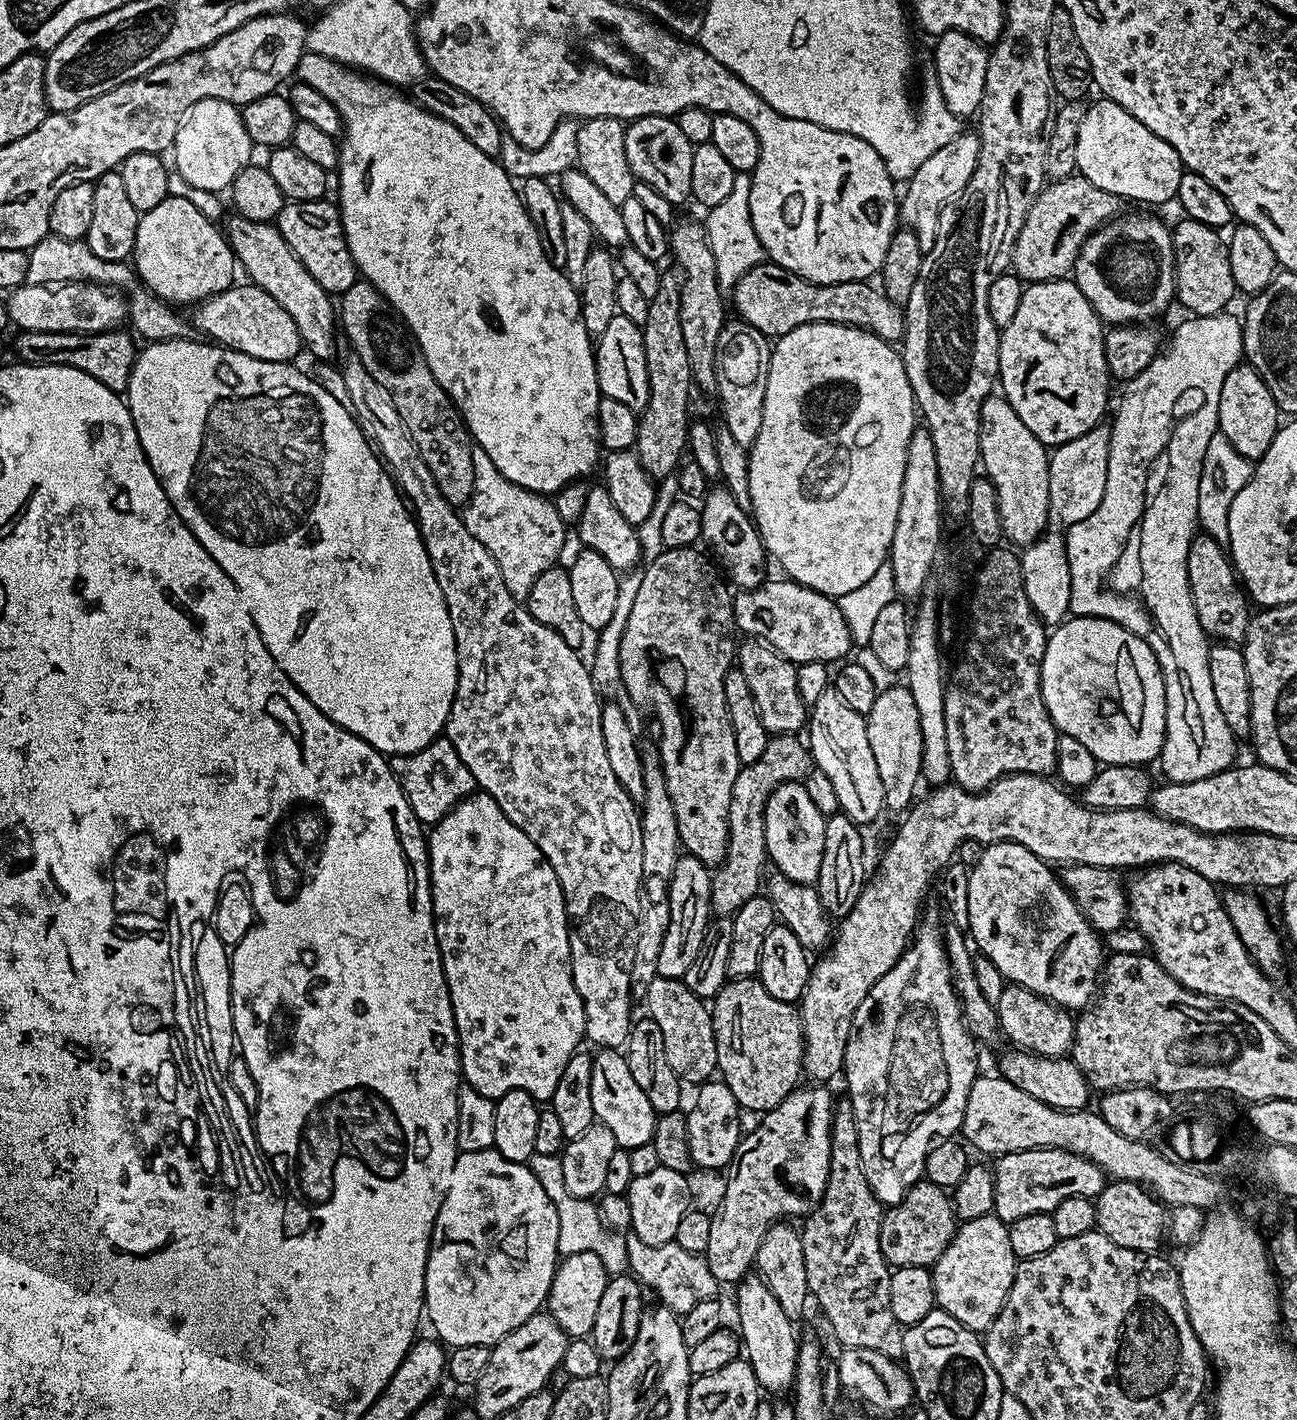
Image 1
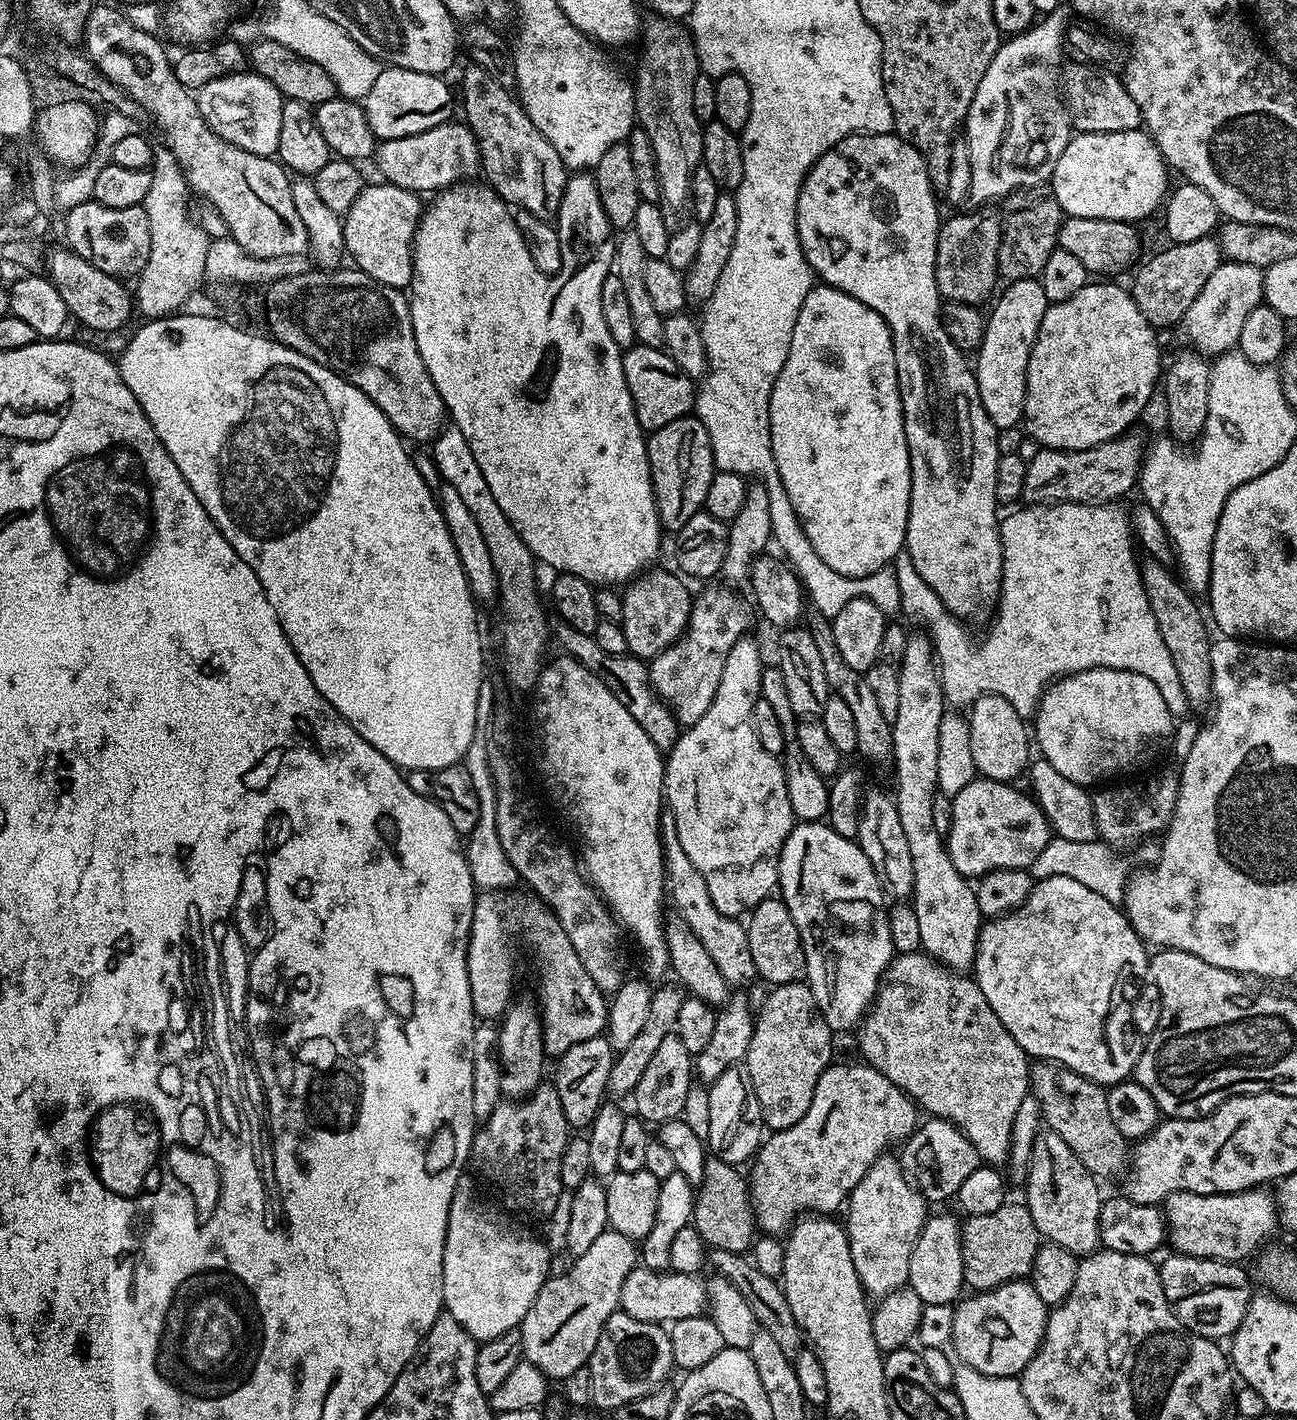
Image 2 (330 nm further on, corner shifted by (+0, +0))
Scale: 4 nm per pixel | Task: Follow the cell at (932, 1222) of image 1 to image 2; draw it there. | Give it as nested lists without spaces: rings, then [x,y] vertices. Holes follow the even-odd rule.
[[[1005,1202],[994,1214],[969,1216],[960,1229],[964,1274],[969,1289],[976,1292],[989,1292],[1012,1280],[1031,1277],[1036,1252],[1039,1251],[1042,1237],[1034,1226],[1034,1218],[1023,1203]]]

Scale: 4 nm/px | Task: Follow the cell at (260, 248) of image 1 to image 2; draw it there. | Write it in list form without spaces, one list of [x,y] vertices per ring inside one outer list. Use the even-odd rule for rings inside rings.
[[[97,3],[84,27],[82,44],[100,73],[156,119],[168,139],[167,151],[180,163],[189,189],[205,196],[221,214],[229,237],[260,259],[287,261],[290,256],[305,255],[308,234],[295,210],[293,181],[284,165],[271,156],[250,154],[218,135],[202,118],[197,97],[178,82],[173,61],[156,39],[153,33],[138,30],[121,9]]]

